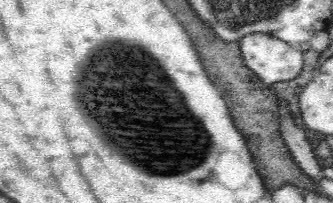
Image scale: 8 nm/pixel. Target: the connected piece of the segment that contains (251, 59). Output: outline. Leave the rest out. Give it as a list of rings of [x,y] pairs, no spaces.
[[[252,33],[239,41],[244,64],[266,85],[296,78],[303,69],[303,52],[268,33]]]

